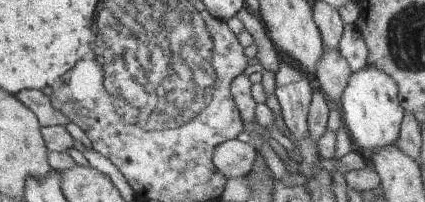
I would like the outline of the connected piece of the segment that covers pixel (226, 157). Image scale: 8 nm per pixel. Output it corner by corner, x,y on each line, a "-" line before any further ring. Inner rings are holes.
239,139
221,142
213,152
213,164
226,178
236,178
249,174
256,164
258,152
250,144

